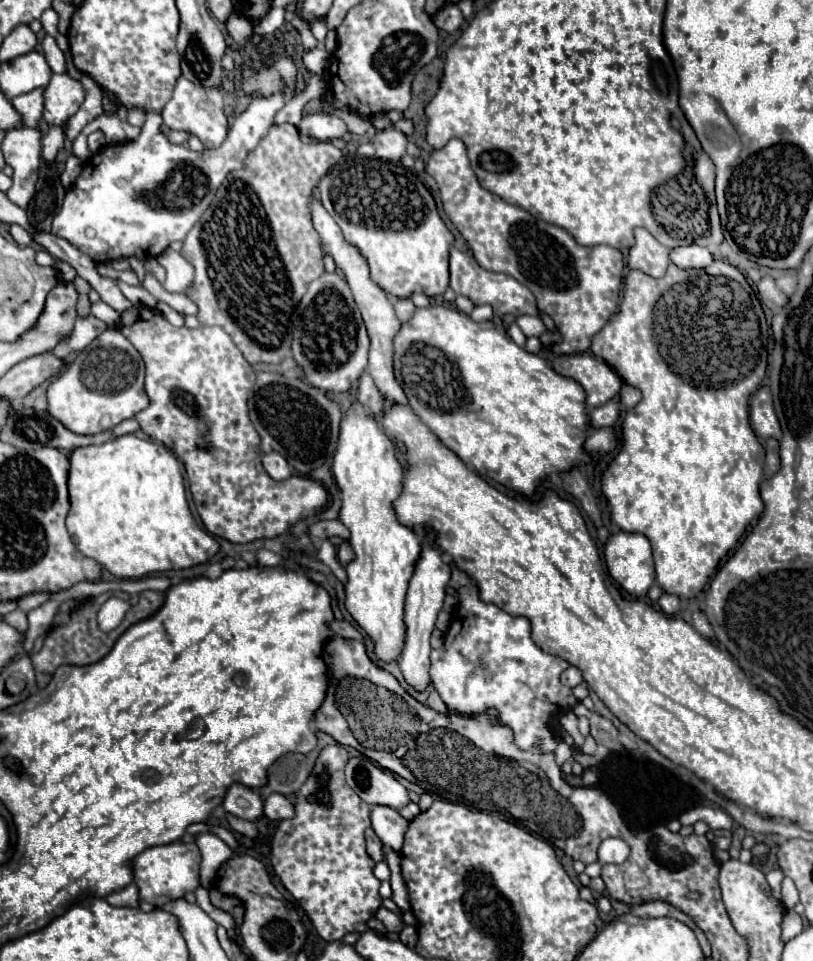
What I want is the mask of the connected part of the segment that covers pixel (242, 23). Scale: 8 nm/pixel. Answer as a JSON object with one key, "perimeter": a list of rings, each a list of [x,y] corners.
{"perimeter":[[[232,13],[232,15],[228,17],[226,29],[228,29],[230,37],[236,41],[236,45],[238,45],[240,49],[244,49],[244,47],[248,45],[250,35],[254,33],[254,31],[252,31],[252,23],[250,23],[248,19],[244,19],[242,15],[238,15],[238,13]]]}

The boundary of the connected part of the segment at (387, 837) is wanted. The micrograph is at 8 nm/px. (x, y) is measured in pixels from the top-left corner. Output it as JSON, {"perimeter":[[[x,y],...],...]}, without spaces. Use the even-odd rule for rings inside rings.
{"perimeter":[[[372,805],[370,819],[372,819],[372,829],[380,837],[380,841],[386,847],[400,851],[404,841],[404,827],[408,827],[408,821],[400,819],[396,809],[384,805]]]}

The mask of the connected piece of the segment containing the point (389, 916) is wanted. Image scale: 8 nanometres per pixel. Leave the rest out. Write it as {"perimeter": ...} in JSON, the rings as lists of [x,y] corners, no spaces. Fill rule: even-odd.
{"perimeter":[[[386,909],[386,915],[376,915],[376,919],[380,919],[390,931],[394,931],[394,933],[398,933],[400,931],[400,915],[396,915],[396,913],[392,913],[392,911],[388,911]]]}

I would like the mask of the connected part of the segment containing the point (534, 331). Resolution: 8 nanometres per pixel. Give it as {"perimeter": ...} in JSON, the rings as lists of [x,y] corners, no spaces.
{"perimeter":[[[522,315],[522,317],[518,317],[518,319],[516,319],[516,325],[522,329],[522,333],[524,333],[526,337],[532,337],[532,335],[540,337],[540,335],[546,331],[546,327],[544,327],[544,323],[542,323],[542,319],[540,319],[540,317]]]}

